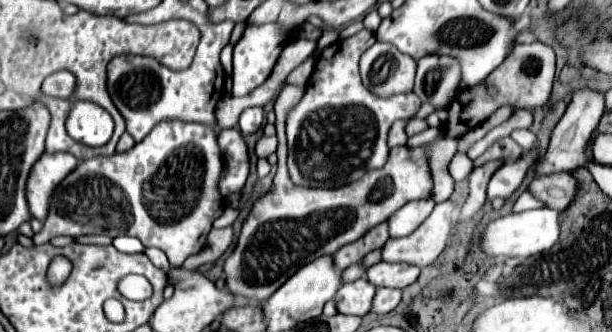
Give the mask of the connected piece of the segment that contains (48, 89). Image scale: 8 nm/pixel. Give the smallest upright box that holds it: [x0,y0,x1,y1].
[43,71,75,99]

